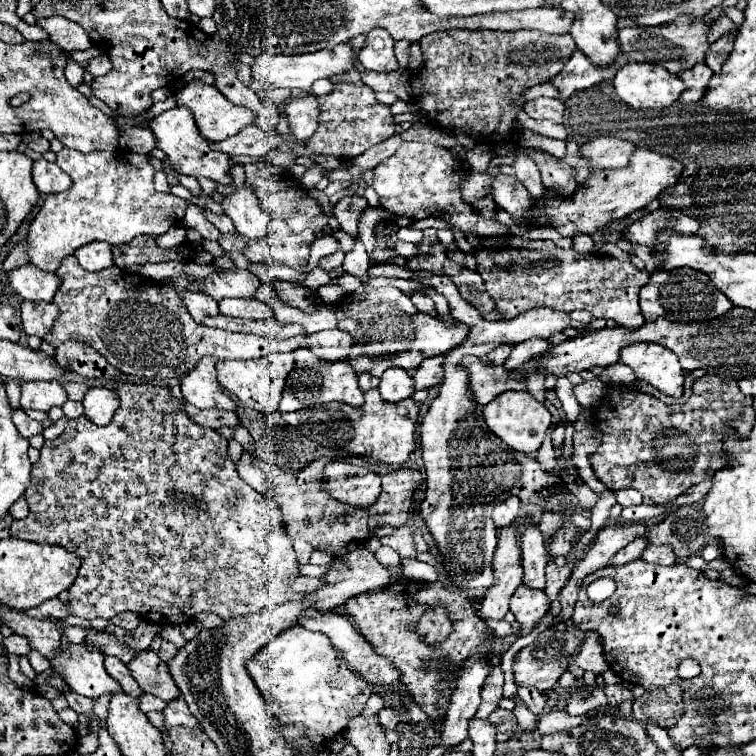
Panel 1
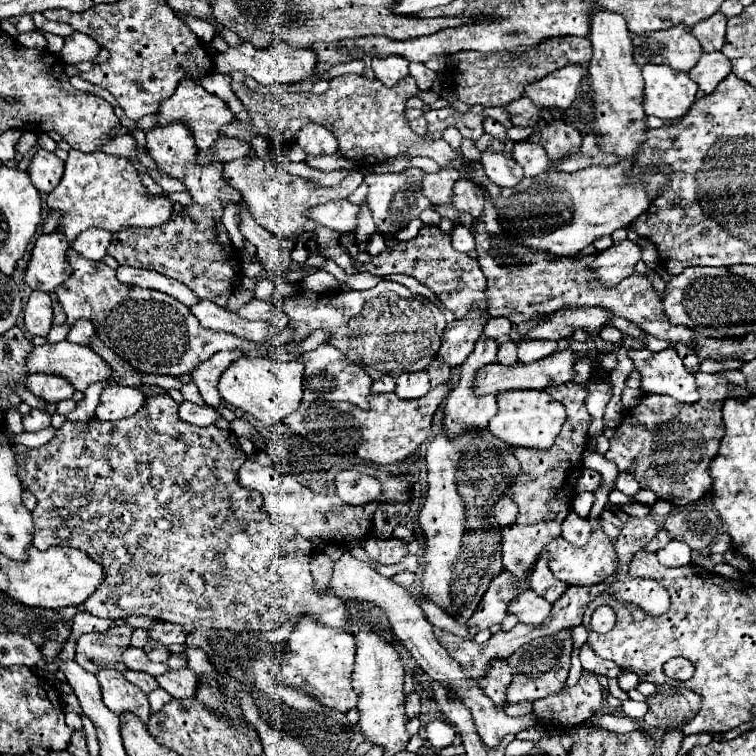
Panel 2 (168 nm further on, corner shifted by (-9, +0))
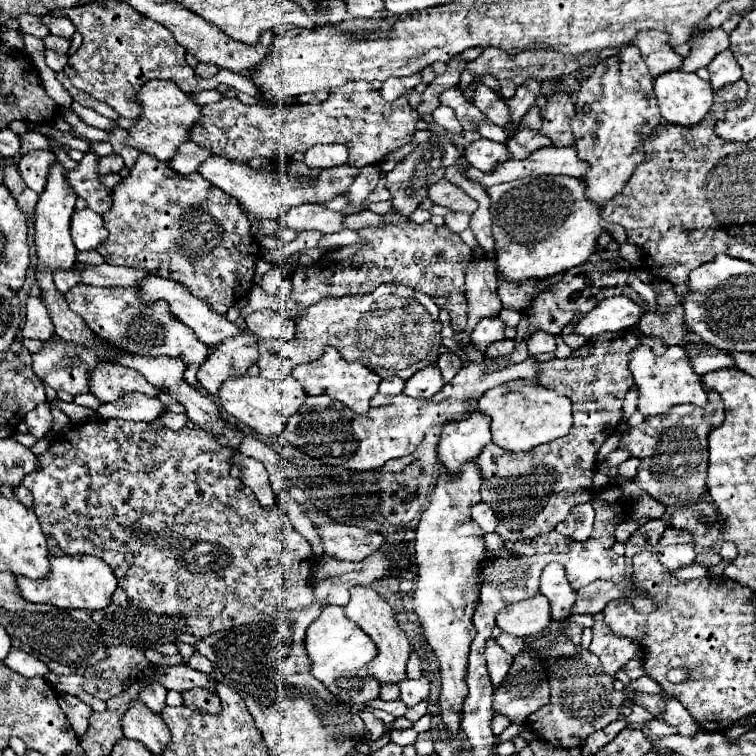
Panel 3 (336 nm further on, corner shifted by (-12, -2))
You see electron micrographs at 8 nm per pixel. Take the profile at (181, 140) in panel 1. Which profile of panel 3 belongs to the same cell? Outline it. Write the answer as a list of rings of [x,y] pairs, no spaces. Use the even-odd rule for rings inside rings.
[[[144,152],[138,156],[130,176],[124,178],[122,184],[112,190],[112,194],[112,212],[102,216],[106,228],[110,230],[110,238],[106,240],[104,248],[98,248],[108,264],[146,268],[154,276],[184,284],[194,296],[208,300],[220,314],[226,314],[234,302],[248,296],[254,284],[254,268],[256,260],[260,258],[260,246],[254,244],[250,220],[232,196],[216,188],[198,172],[178,176],[178,172],[174,172],[168,162],[160,162]]]

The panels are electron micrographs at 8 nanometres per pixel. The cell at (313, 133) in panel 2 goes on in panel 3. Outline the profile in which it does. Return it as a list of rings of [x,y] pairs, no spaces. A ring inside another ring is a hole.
[[[314,144],[306,150],[304,162],[310,168],[332,168],[342,166],[348,160],[348,148],[344,144]]]

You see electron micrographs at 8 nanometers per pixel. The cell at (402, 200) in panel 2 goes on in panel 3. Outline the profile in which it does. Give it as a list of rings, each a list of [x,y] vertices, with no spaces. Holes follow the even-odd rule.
[[[432,136],[428,142],[420,144],[412,154],[408,154],[392,172],[386,174],[386,188],[392,194],[390,202],[394,204],[394,212],[402,216],[410,216],[412,212],[416,212],[422,200],[428,198],[428,188],[432,180],[438,182],[440,178],[444,178],[444,168],[448,164],[454,164],[458,156],[460,156],[458,148],[452,142],[442,140],[438,136]]]

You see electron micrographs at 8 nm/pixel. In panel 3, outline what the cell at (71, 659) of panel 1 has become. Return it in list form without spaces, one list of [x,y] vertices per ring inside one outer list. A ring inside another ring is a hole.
[[[140,700],[130,702],[130,708],[124,712],[122,730],[126,738],[142,742],[154,754],[160,754],[170,740],[170,730],[164,718],[140,704]]]

